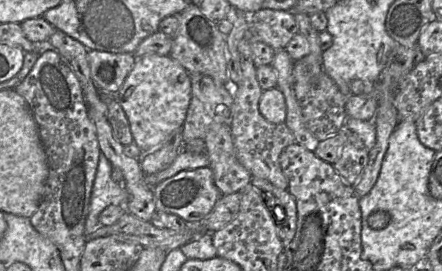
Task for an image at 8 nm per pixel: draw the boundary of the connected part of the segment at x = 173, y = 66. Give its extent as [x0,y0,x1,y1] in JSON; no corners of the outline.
[114,55,191,151]

